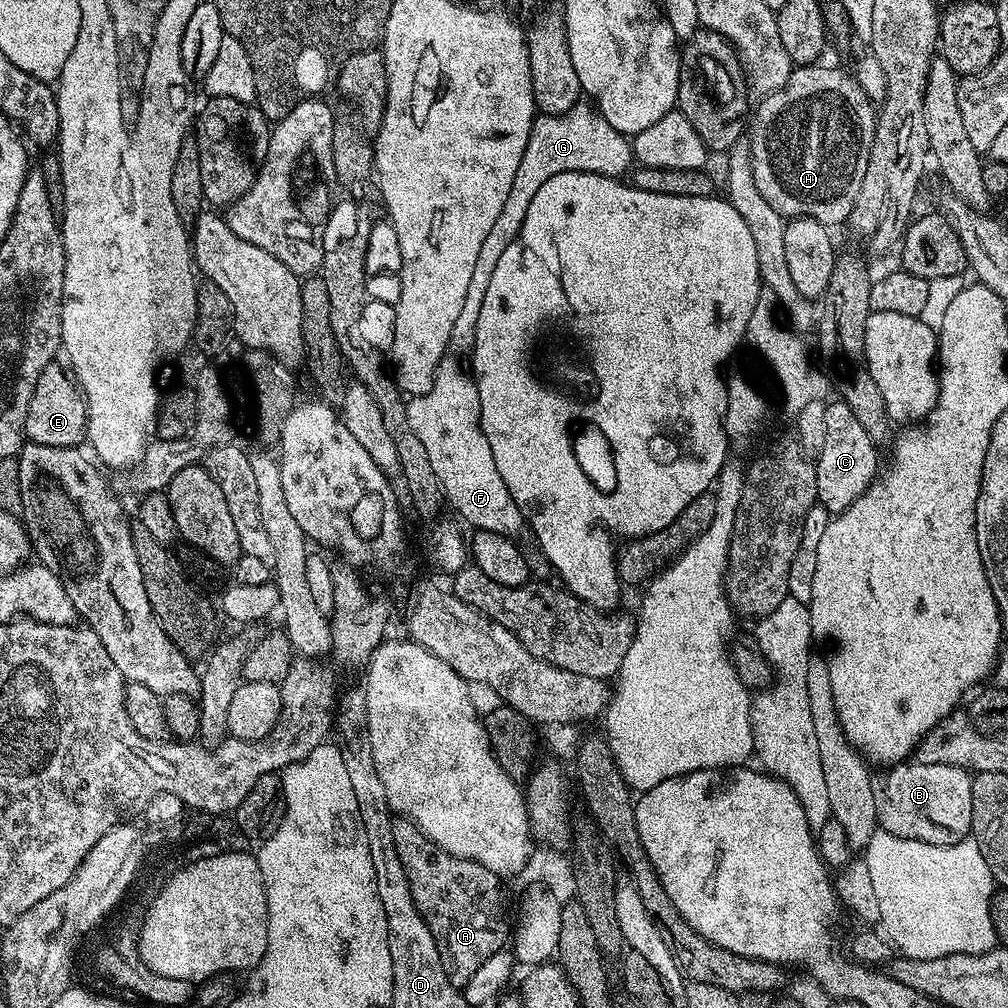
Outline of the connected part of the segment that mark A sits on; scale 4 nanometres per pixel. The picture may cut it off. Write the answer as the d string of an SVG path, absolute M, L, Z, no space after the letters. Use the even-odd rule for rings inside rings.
M396 816L392 829L394 847L406 869L414 906L418 906L418 914L422 914L426 926L430 926L434 942L438 942L438 954L442 958L446 978L450 978L455 988L463 989L478 966L482 966L486 958L498 954L509 943L510 920L508 924L505 881L478 862L458 858L442 850L434 841L426 838L426 834L422 834L413 820L405 816Z

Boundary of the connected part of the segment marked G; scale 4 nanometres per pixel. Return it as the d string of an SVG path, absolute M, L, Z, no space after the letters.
M578 103L560 116L537 115L532 124L530 142L526 144L526 154L522 154L522 162L518 162L518 174L514 174L514 186L510 186L506 206L502 206L502 214L498 214L490 234L486 234L482 241L478 258L474 262L474 275L470 277L470 290L466 290L466 302L462 302L462 314L458 314L458 322L454 322L456 344L460 344L460 348L468 344L468 336L476 336L472 320L478 320L478 314L482 314L482 302L486 302L490 277L494 275L494 269L504 251L510 247L510 242L520 239L526 210L530 210L530 201L534 199L534 194L538 194L538 189L554 174L593 172L599 176L620 178L633 164L631 139L610 126L610 122L591 103Z

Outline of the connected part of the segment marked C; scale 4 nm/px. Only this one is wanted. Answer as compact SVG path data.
M845 402L829 403L826 408L826 442L815 457L816 499L829 514L845 512L872 484L878 475L876 468L878 447L858 422L850 406Z

